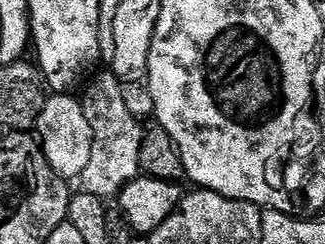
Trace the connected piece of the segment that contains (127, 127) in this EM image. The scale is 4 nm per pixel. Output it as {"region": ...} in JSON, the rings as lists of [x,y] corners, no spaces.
{"region":[[[112,70],[100,72],[98,71],[88,81],[89,89],[86,90],[85,96],[80,97],[81,109],[87,118],[87,126],[91,126],[93,141],[91,158],[87,162],[87,170],[83,170],[83,174],[79,177],[79,184],[84,191],[96,196],[117,198],[132,180],[142,175],[139,146],[143,128],[140,128],[142,125],[139,120],[132,116],[123,102],[122,81],[117,79]]]}

